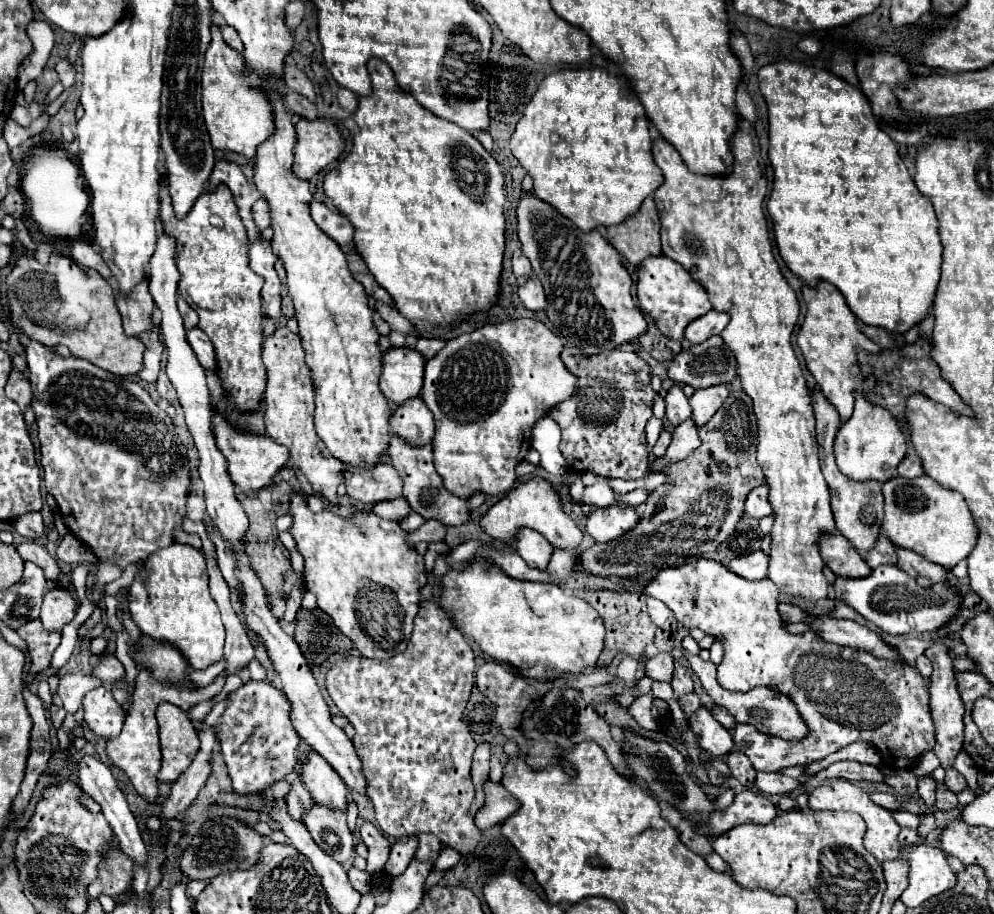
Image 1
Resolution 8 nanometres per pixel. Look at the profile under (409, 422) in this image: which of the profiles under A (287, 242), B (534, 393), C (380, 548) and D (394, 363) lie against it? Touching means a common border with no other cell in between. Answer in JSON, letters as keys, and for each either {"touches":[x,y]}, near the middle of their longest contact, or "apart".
{"A":{"touches":[389,421]},"B":{"touches":[432,416]},"C":"apart","D":{"touches":[405,401]}}

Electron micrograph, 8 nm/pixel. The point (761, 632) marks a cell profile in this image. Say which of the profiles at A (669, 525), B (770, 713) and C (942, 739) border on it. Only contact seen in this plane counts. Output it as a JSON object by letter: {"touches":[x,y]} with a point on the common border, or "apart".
{"A":{"touches":[671,566]},"B":{"touches":[778,692]},"C":{"touches":[930,714]}}

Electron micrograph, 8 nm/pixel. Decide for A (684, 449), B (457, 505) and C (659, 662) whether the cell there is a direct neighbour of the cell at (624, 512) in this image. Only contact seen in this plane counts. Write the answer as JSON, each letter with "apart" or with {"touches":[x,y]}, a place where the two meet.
{"A":"apart","B":"apart","C":"apart"}

